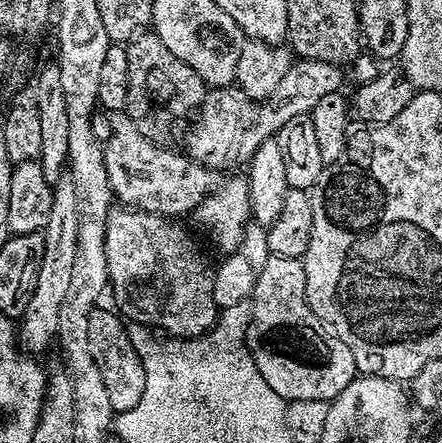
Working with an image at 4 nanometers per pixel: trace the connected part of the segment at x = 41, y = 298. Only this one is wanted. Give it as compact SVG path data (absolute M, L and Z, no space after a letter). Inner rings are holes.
M71 175L61 176L52 189L52 213L50 222L45 226L44 241L46 250L38 270L38 282L30 306L18 320L18 340L29 353L40 354L49 343L55 341L58 330L58 313L70 287L70 273L74 267L74 250L78 250L78 197L74 194Z

